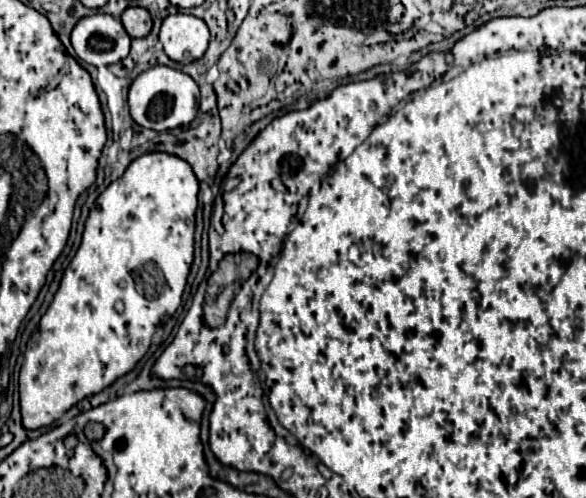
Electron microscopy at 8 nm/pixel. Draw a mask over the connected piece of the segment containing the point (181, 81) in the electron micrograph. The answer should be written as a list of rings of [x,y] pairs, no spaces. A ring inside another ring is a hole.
[[[155,65],[139,73],[137,79],[131,83],[127,103],[129,103],[131,117],[137,125],[155,131],[167,131],[167,129],[187,125],[195,119],[197,97],[199,97],[199,87],[187,73],[165,65]]]

